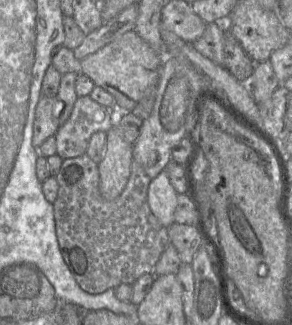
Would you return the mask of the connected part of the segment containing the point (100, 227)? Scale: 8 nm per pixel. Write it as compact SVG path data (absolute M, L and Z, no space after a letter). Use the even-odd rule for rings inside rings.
M87 154L64 159L55 178L58 183L58 193L53 204L56 236L64 261L82 290L99 294L121 284L132 285L143 274L153 272L170 241L168 228L159 222L148 204L151 179L139 163L133 159L126 187L116 199L110 201L100 193L98 164Z

